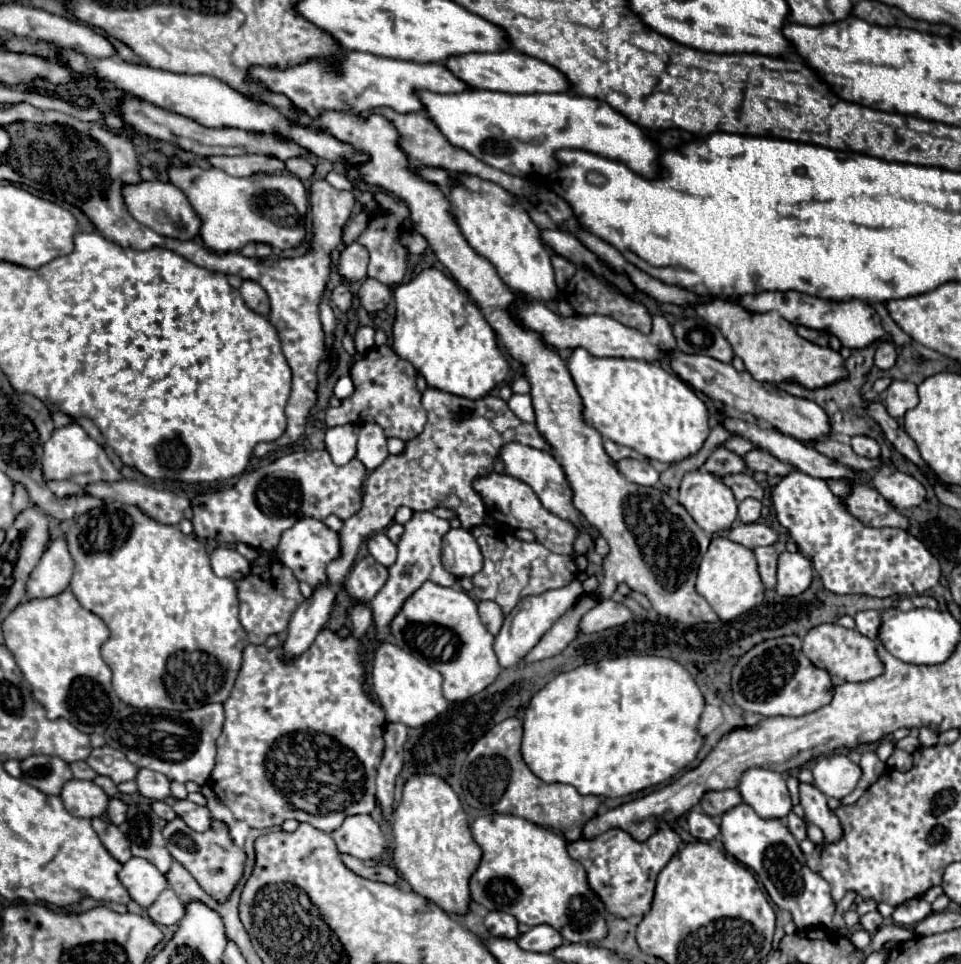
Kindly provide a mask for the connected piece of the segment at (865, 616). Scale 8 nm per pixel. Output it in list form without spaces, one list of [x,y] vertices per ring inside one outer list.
[[[861,611],[855,615],[857,631],[869,639],[877,639],[877,629],[879,629],[879,611]]]

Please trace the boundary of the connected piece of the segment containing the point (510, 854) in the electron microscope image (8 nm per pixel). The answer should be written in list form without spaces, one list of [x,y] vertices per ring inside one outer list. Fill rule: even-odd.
[[[483,815],[473,821],[471,825],[473,839],[483,849],[483,859],[477,867],[477,871],[469,879],[471,887],[471,901],[477,905],[487,907],[489,911],[505,911],[513,915],[519,923],[525,923],[529,927],[547,923],[555,927],[565,941],[569,943],[583,943],[583,941],[599,941],[607,935],[605,925],[605,907],[601,899],[589,889],[585,869],[579,861],[571,859],[567,853],[567,843],[557,833],[543,829],[527,819],[515,817],[515,815]]]

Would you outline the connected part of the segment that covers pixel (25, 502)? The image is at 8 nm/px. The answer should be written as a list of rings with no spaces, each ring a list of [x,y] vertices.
[[[15,483],[15,495],[13,495],[13,509],[15,509],[15,513],[23,511],[23,507],[29,507],[29,505],[31,505],[31,499],[29,499],[29,493],[27,493],[25,485]]]

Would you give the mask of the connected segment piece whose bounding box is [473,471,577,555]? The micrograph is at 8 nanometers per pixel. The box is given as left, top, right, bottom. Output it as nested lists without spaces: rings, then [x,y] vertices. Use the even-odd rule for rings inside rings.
[[[491,471],[485,477],[477,477],[475,483],[473,483],[473,487],[481,495],[487,513],[495,521],[505,523],[505,525],[509,525],[513,529],[533,531],[535,537],[537,537],[537,541],[543,543],[549,551],[555,551],[555,553],[561,553],[561,555],[573,555],[575,553],[573,551],[573,541],[577,537],[577,529],[569,521],[565,521],[565,519],[561,519],[557,515],[551,515],[541,505],[539,497],[535,495],[535,491],[527,483],[515,479],[515,477],[507,475],[507,473],[495,473],[495,471]]]

